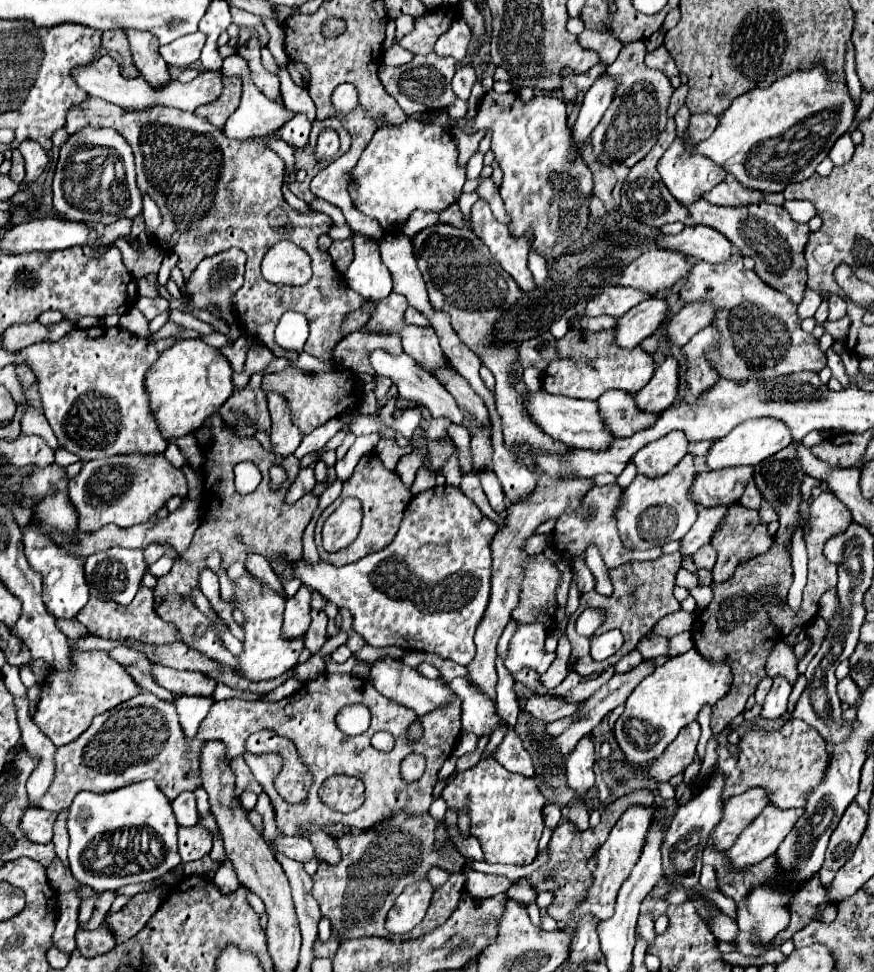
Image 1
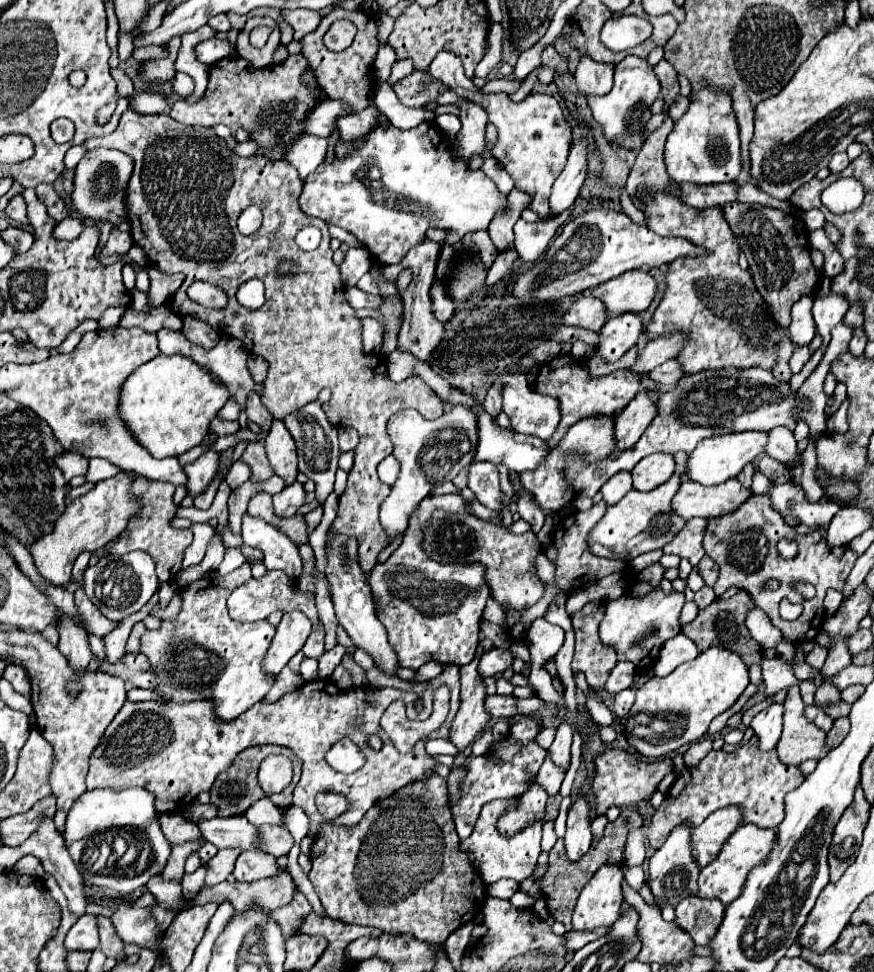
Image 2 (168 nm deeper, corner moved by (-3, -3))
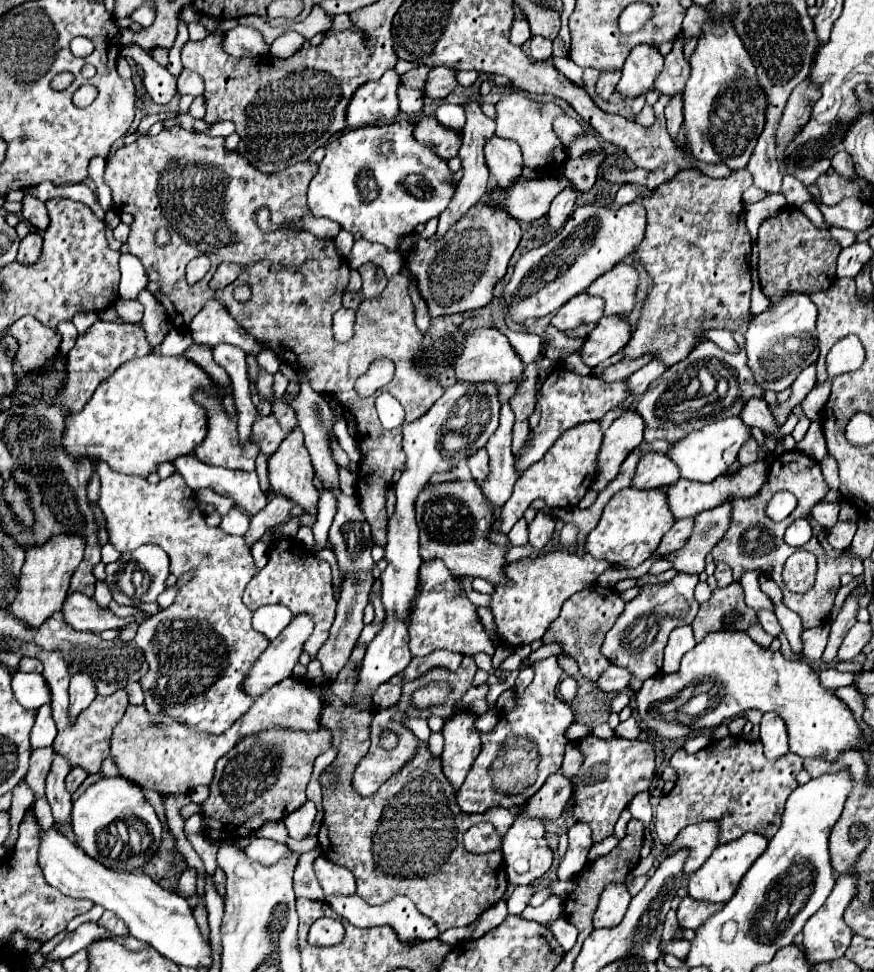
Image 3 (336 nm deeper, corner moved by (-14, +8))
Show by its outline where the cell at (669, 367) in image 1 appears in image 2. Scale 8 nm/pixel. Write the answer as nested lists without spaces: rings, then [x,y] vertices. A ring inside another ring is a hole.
[[[637,393],[637,397],[615,419],[617,449],[613,451],[613,455],[633,447],[637,443],[637,437],[641,437],[641,433],[649,427],[653,417],[657,417],[657,393]]]

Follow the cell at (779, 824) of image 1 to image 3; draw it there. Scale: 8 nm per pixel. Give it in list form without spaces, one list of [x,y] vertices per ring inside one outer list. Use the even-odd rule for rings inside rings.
[[[744,834],[742,838],[734,840],[734,842],[728,842],[728,844],[720,844],[712,856],[690,876],[690,882],[688,882],[688,896],[698,900],[698,902],[712,902],[712,904],[718,904],[718,902],[728,902],[732,896],[734,896],[734,890],[738,888],[742,876],[748,872],[748,868],[756,862],[756,858],[766,850],[768,846],[768,840],[760,834]]]

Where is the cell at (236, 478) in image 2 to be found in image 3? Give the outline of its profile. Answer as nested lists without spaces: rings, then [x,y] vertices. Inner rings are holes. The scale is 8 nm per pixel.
[[[274,414],[268,416],[256,416],[254,424],[252,424],[252,432],[260,442],[260,452],[266,456],[272,456],[280,442],[286,438],[286,432],[280,428],[278,420],[274,418]]]

